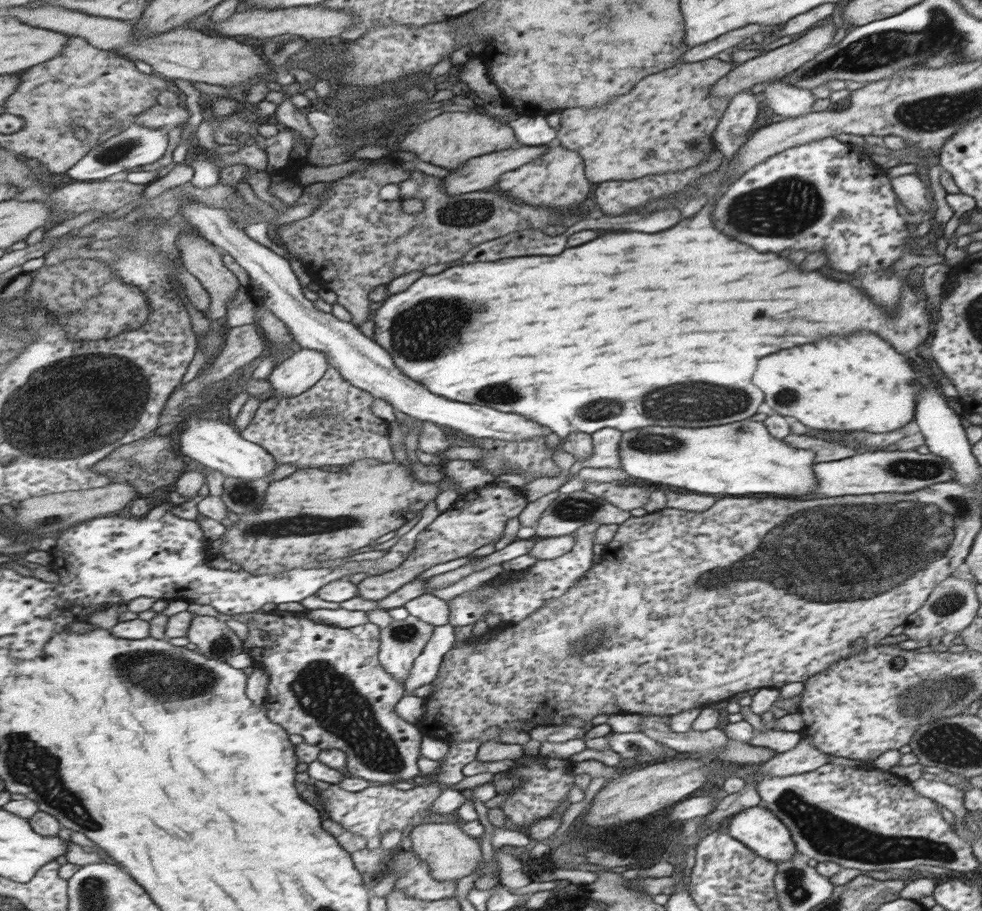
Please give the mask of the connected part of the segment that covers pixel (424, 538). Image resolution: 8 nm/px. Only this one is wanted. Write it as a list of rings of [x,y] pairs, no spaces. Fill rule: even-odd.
[[[494,483],[459,497],[456,504],[440,512],[433,522],[418,534],[412,553],[400,567],[363,579],[357,584],[357,596],[364,600],[382,600],[392,592],[396,592],[398,588],[402,588],[404,584],[412,582],[430,566],[470,556],[477,548],[501,540],[504,537],[508,520],[520,515],[525,510],[526,504],[528,502],[526,502],[522,491],[494,486]]]

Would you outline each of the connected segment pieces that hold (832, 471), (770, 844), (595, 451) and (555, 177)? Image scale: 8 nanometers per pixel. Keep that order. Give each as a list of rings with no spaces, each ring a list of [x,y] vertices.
[[[872,450],[852,458],[836,462],[814,464],[816,490],[814,496],[860,496],[860,494],[878,494],[878,492],[907,493],[920,491],[933,484],[952,481],[954,469],[950,463],[936,454],[918,454],[915,450]]]
[[[764,805],[745,808],[730,816],[728,832],[757,852],[758,856],[776,864],[794,860],[798,854],[790,828]]]
[[[601,428],[594,432],[592,438],[592,457],[586,461],[578,461],[573,470],[576,474],[582,468],[620,468],[619,442],[622,433],[616,428]]]
[[[559,143],[549,147],[549,151],[528,164],[504,173],[491,189],[503,192],[518,202],[550,206],[556,210],[568,210],[580,204],[586,194],[590,194],[592,184],[584,174],[584,158],[574,149],[568,149]]]

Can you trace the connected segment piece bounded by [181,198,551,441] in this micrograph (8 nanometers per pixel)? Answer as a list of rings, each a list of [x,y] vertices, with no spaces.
[[[186,198],[181,205],[181,210],[181,214],[185,214],[189,221],[201,230],[202,235],[221,248],[224,253],[230,253],[236,257],[237,261],[250,273],[251,287],[256,295],[293,330],[299,347],[325,352],[329,356],[331,366],[338,368],[350,384],[370,393],[374,399],[386,400],[398,412],[417,420],[431,421],[447,430],[453,432],[458,430],[472,437],[523,441],[547,437],[551,433],[546,426],[542,427],[520,414],[506,414],[506,412],[498,412],[494,408],[486,408],[478,404],[452,402],[452,400],[446,400],[442,396],[428,392],[418,382],[406,378],[396,368],[390,354],[372,338],[366,337],[358,326],[342,321],[340,317],[334,315],[334,312],[323,312],[316,308],[314,301],[306,298],[304,286],[292,268],[290,257],[280,256],[272,248],[250,238],[226,209],[211,207],[207,203]]]

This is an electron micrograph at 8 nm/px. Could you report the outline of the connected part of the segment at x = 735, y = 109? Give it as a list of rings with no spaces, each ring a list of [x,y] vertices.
[[[745,90],[728,102],[725,114],[721,116],[713,136],[715,148],[725,156],[728,162],[738,149],[748,140],[750,130],[760,112],[760,99],[750,90]]]

